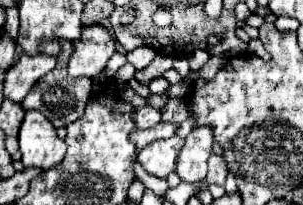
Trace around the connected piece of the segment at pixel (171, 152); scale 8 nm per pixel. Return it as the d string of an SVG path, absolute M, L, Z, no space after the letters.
M171 136L167 140L155 140L137 154L137 162L157 178L167 178L175 170L175 160L185 140Z

